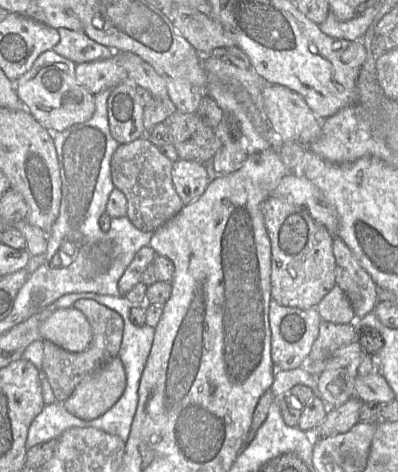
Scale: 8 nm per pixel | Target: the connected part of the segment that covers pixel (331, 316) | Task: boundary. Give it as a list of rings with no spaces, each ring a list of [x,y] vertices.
[[[337,285],[315,308],[322,320],[335,324],[353,324],[357,319],[350,300]]]

